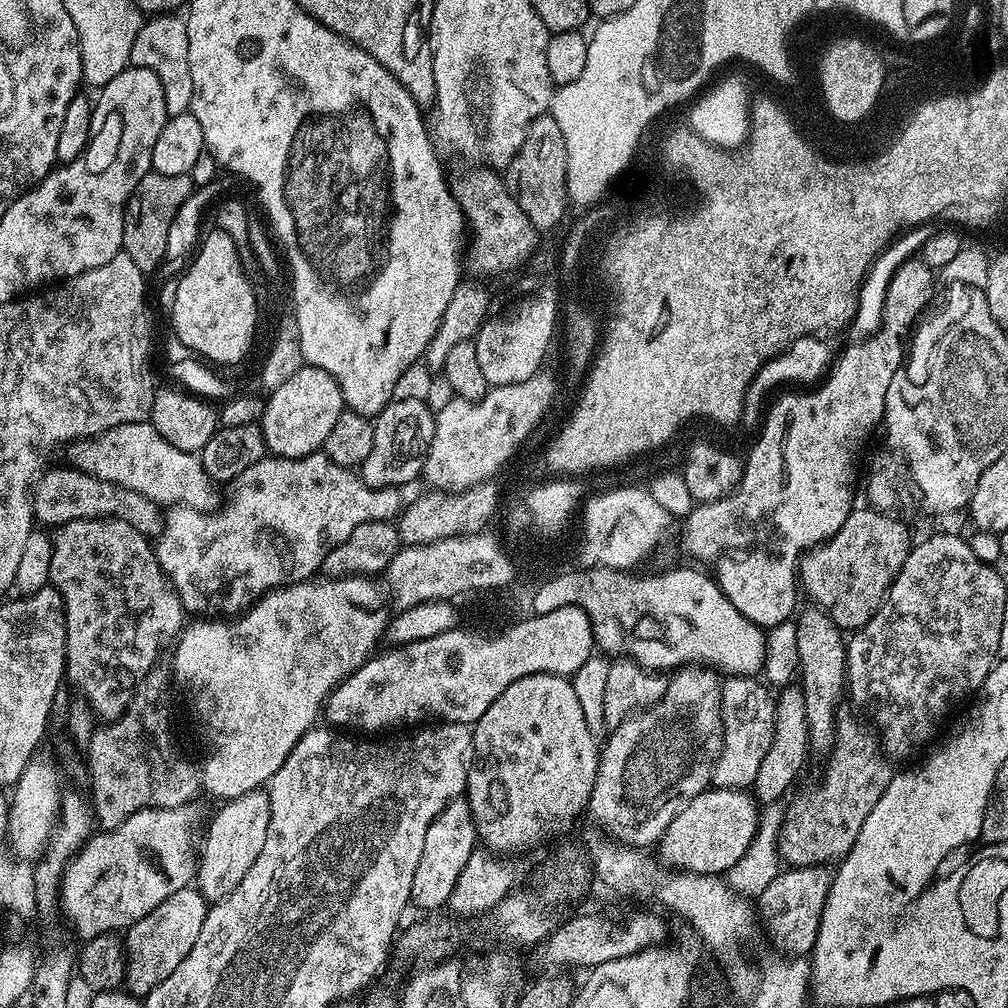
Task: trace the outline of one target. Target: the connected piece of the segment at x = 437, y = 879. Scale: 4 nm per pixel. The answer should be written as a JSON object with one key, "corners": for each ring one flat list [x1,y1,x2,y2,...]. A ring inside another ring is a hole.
{"corners":[[467,799,449,800,448,805,430,822,426,830,426,843,422,845,422,858,418,858,418,870,414,870,414,882,410,886,411,903,420,908,444,908,450,894,454,894,454,886,458,882,458,874,462,874,462,866,470,860,470,854,477,851,478,837,474,818,470,814]]}

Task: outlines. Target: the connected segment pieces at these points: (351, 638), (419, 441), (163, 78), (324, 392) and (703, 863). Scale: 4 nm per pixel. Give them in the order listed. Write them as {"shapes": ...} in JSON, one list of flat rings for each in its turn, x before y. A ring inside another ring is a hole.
{"shapes":[[[344,576,340,580,313,578,298,584,285,584,282,588,267,592,247,612,235,618,200,618,195,621,197,624,193,628,185,627,179,633,180,641,177,642,176,653,172,656,170,672,174,677,175,687,177,684,188,695,188,700,192,703,193,710,196,711,196,720,200,723,200,740,204,743,204,764,201,763,199,769,200,782,205,793,209,792,210,795,217,796,217,801,227,802,267,785,273,774,282,766,282,762,286,762,286,758,292,753,296,743,308,733,309,728,317,723,328,693,351,672,361,668,365,660,373,655,376,643,385,635,390,619,389,597,385,589,381,585,380,589,375,584,376,582,375,579,367,576]],[[406,398,405,400,392,400,388,403,385,408,380,411,379,416,375,417,374,425,375,428,373,430,374,434,374,444,371,447,370,454,367,455,363,464,361,464,358,468,358,475,361,480,366,482,366,486,370,486,371,488,395,488,399,489,401,487,400,484,408,484,412,479,419,477,424,470,424,458,428,455,428,448,432,445,432,437,436,434,436,417,434,415,433,409,428,409,429,405,422,400,415,400,414,398]],[[156,14,141,23,138,34,134,38,134,46,130,46,130,64,134,68,145,68,153,72,158,92,164,95,164,108,168,116,177,116,189,111,192,107,194,82,190,78,190,38,188,37,188,21,180,14]],[[302,366,282,386,267,393,264,412,258,421,264,435,264,447,271,455,282,458,302,458,321,451,334,422,338,421,338,416,344,410,344,399,338,382,334,382,326,370]],[[713,787,699,792,660,836,659,859,672,870,697,872,703,876,726,874,750,846,757,819,757,801,747,791]]]}

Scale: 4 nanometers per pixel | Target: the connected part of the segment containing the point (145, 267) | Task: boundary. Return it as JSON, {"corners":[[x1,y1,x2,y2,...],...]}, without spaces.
{"corners":[[148,171,138,182,124,210,124,246,122,251,145,274,159,269,167,254,167,238,175,215,192,196,194,185,189,174,158,174]]}

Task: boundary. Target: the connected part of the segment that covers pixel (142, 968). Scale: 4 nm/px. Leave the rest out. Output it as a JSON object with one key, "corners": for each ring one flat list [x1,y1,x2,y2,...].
{"corners":[[189,886,182,890,174,890,170,898,158,902,150,914,138,918,138,922,131,924,126,929,126,951,128,953,128,965,126,966,127,991,137,998,146,998,158,986,158,982,170,978,178,962,186,954,190,954,198,933,202,930,202,922,206,922,210,904,204,899,200,889]]}

